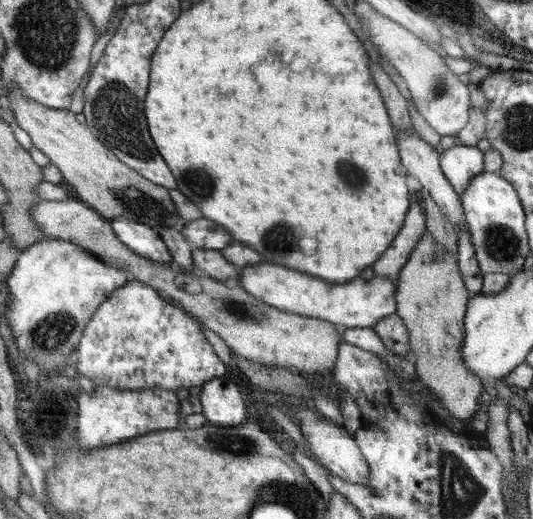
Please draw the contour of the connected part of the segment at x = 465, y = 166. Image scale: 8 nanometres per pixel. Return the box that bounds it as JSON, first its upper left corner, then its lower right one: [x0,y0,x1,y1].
[441,144,484,197]

